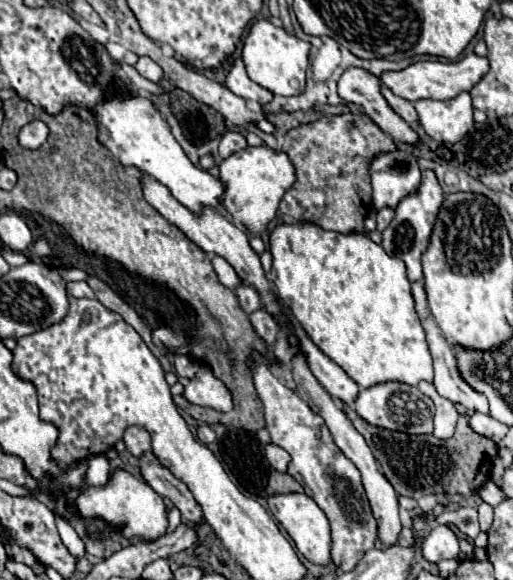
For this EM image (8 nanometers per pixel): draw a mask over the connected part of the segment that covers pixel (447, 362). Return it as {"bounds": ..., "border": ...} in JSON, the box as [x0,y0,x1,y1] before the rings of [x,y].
{"bounds":[412,282,488,414],"border":[[[414,282],[414,284],[412,284],[412,296],[414,296],[414,300],[416,300],[416,312],[418,312],[420,320],[422,320],[422,326],[424,326],[424,332],[426,332],[426,340],[428,340],[428,348],[430,348],[430,354],[432,354],[432,358],[434,358],[434,386],[436,386],[438,394],[444,396],[444,398],[448,398],[448,400],[452,400],[454,404],[462,404],[468,412],[488,414],[488,400],[486,400],[482,394],[474,392],[474,390],[460,378],[460,374],[458,374],[458,370],[456,370],[456,358],[454,358],[452,346],[444,340],[440,328],[436,326],[436,322],[434,322],[430,310],[428,310],[422,282]]]}

